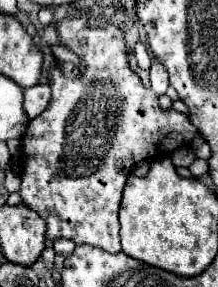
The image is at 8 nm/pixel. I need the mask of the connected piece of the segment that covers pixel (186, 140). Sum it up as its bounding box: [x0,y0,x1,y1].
[21,18,199,252]

